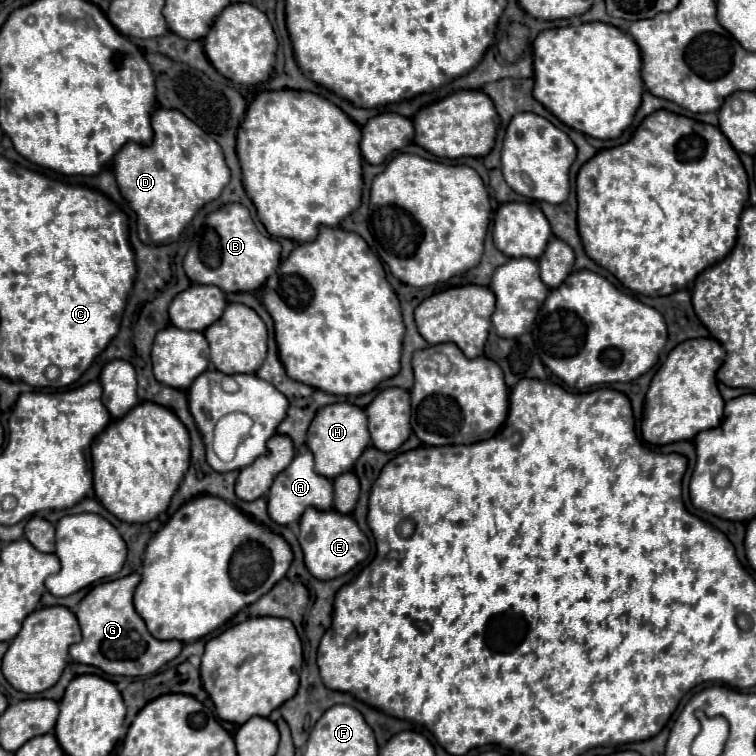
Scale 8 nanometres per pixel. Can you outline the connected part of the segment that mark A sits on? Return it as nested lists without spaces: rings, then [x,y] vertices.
[[[310,452],[296,454],[292,464],[274,480],[266,500],[268,500],[268,516],[280,526],[288,526],[292,522],[298,522],[306,508],[330,510],[333,506],[333,482],[314,470],[314,460]]]

